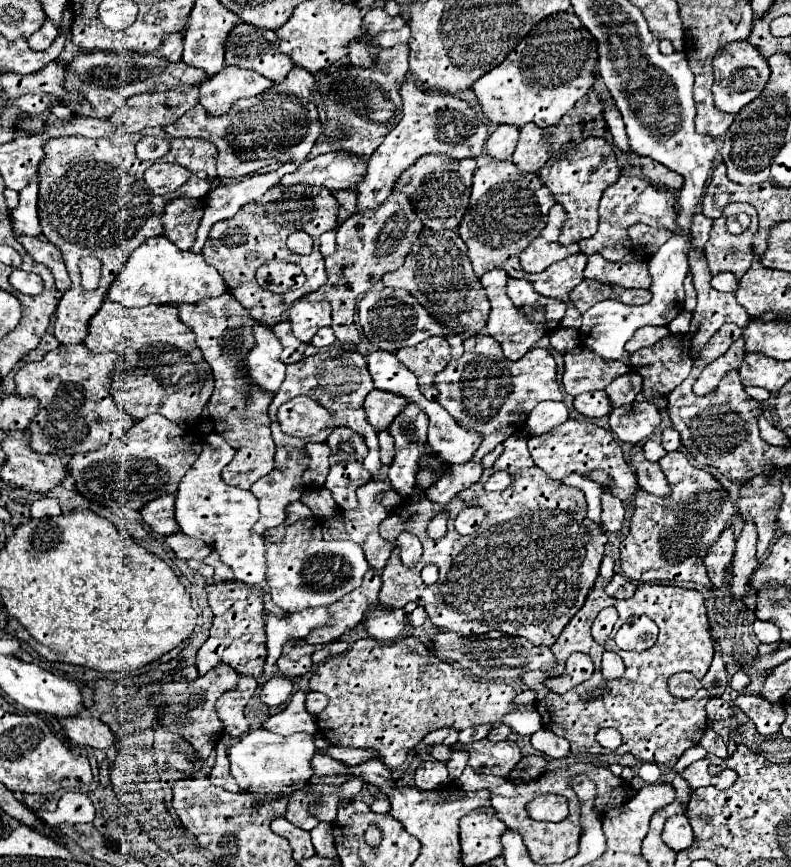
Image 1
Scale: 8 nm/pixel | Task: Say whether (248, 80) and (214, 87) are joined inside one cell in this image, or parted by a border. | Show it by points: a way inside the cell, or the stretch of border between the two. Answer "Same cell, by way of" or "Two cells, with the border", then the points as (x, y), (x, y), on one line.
Same cell, by way of (231, 83)

